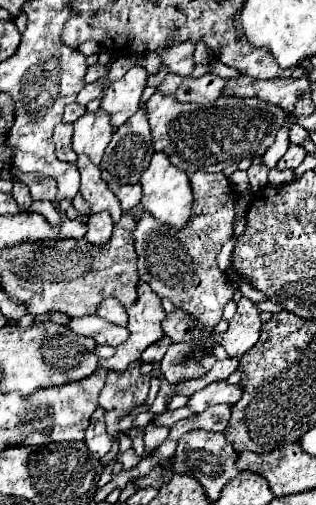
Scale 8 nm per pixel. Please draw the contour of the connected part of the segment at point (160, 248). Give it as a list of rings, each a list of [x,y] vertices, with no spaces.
[[[195,172],[191,176],[195,192],[193,214],[185,228],[175,230],[143,212],[133,232],[139,278],[147,282],[159,298],[169,298],[177,308],[191,314],[201,324],[213,328],[223,316],[225,304],[233,298],[235,288],[229,276],[219,270],[217,254],[221,246],[233,236],[235,222],[235,190],[223,174]]]

